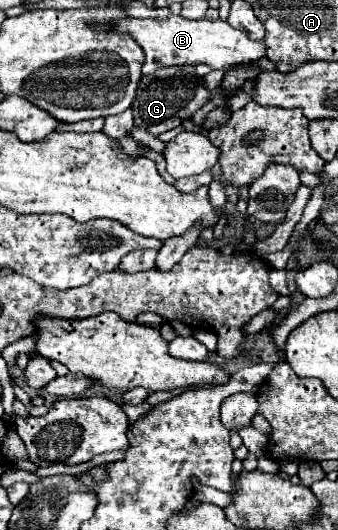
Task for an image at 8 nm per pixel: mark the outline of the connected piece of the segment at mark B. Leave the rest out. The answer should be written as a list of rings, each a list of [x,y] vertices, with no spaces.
[[[170,16],[168,20],[148,18],[126,18],[114,24],[116,32],[130,34],[144,50],[146,60],[142,64],[142,74],[154,74],[160,68],[168,66],[196,66],[208,64],[212,70],[224,70],[242,62],[256,62],[266,56],[266,42],[252,40],[248,34],[234,30],[226,20],[186,20],[182,16]]]

